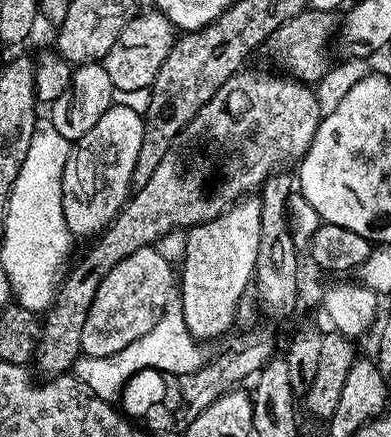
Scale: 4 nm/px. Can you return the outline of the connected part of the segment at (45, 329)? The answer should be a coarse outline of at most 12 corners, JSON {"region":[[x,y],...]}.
{"region":[[235,72],[59,281],[35,367],[75,369],[94,294],[134,250],[303,160],[288,74]]}

